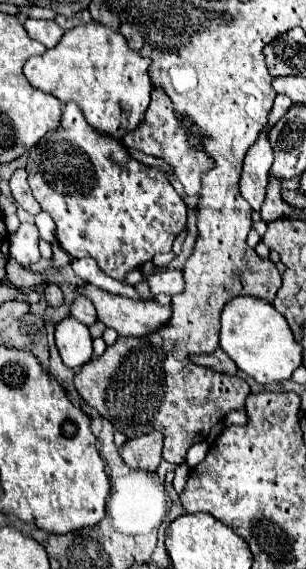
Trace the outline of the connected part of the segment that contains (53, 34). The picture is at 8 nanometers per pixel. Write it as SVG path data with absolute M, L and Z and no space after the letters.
M27 20L25 22L25 30L29 32L29 36L37 42L41 42L47 48L53 48L59 44L59 40L63 38L65 30L59 28L57 22L53 20Z

